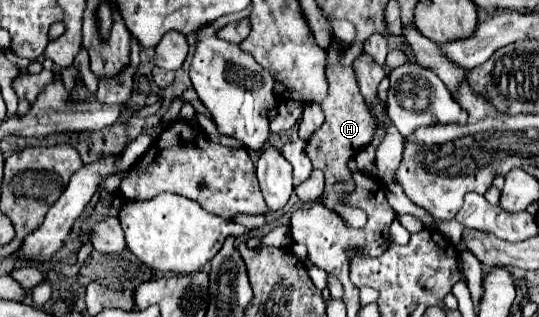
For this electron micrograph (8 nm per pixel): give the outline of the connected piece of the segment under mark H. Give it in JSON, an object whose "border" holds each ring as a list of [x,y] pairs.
{"border":[[[326,67],[326,79],[328,79],[328,97],[322,101],[322,111],[326,115],[324,125],[310,137],[308,141],[308,157],[316,169],[322,169],[325,177],[325,187],[319,200],[328,208],[333,209],[340,203],[342,195],[350,193],[355,184],[350,169],[346,167],[346,161],[354,157],[362,147],[366,147],[374,133],[374,123],[370,117],[370,111],[364,103],[364,97],[360,93],[360,85],[356,81],[356,71],[350,67]]]}

